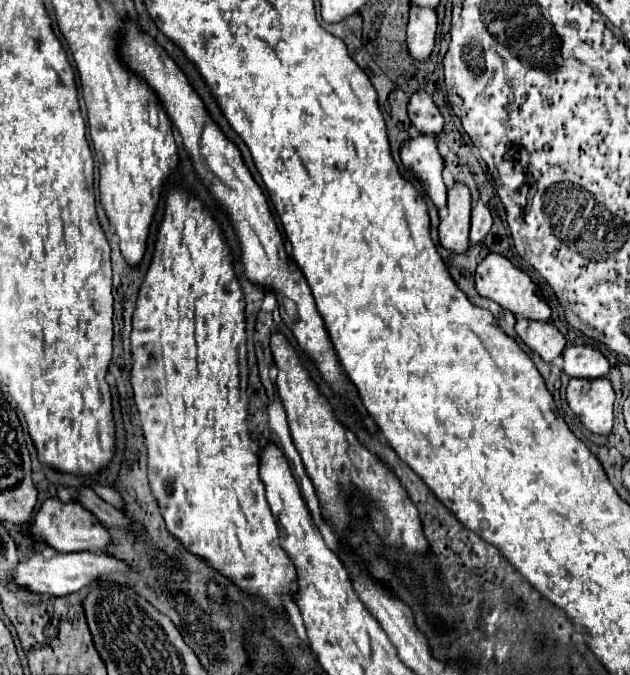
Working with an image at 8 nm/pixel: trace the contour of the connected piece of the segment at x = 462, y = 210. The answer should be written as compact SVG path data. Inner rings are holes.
M455 183L449 189L447 199L447 217L441 219L439 225L439 241L441 245L457 255L469 251L469 221L471 221L471 193L463 183Z

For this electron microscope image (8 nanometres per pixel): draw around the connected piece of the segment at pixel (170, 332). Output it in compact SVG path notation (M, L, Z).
M171 191L167 195L165 219L159 227L155 255L153 255L153 261L149 265L147 277L141 285L139 299L135 305L133 331L131 331L131 351L133 351L131 385L133 385L137 409L141 413L145 439L147 439L145 443L147 443L147 451L149 451L149 483L151 483L153 495L159 503L159 509L163 513L169 533L173 533L191 553L205 557L215 569L219 569L223 575L227 575L241 589L245 589L251 595L263 597L273 609L281 609L283 607L281 595L283 593L293 595L295 567L291 565L289 557L285 555L285 551L279 545L279 527L277 527L275 517L265 499L265 485L259 479L257 451L251 449L251 437L249 437L249 429L247 429L247 375L249 375L249 371L247 371L247 351L245 351L245 313L243 313L243 309L245 309L243 291L235 277L231 255L229 255L229 249L225 245L219 225L205 211L201 201L197 201L193 195L189 195L185 191Z

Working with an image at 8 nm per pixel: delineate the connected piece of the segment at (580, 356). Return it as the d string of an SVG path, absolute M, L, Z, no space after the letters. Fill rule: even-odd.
M565 347L563 361L565 361L563 371L569 377L597 379L597 377L607 377L611 369L607 357L591 347Z

